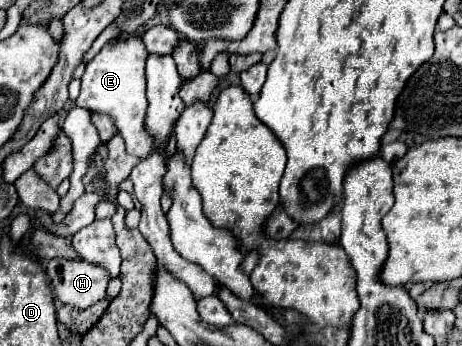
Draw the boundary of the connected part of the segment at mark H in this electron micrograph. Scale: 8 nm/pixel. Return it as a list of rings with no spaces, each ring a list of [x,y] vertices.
[[[52,258],[46,266],[46,274],[56,296],[64,304],[72,304],[80,310],[104,298],[110,282],[106,268],[84,258]]]

